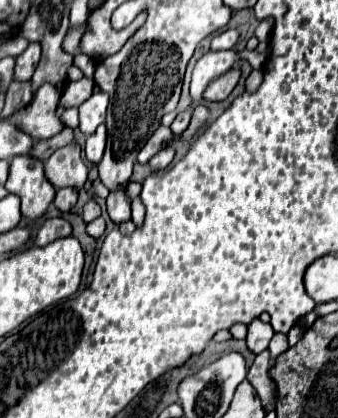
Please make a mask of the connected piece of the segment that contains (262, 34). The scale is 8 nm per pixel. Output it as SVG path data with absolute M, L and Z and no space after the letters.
M267 18L259 24L255 31L255 36L260 42L265 42L267 38L270 37L273 28L274 20L273 18Z

